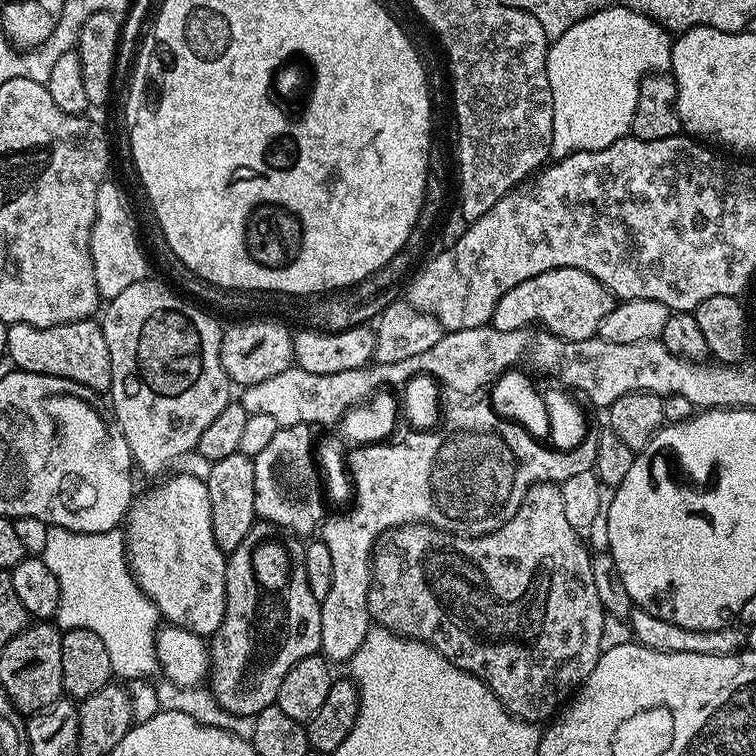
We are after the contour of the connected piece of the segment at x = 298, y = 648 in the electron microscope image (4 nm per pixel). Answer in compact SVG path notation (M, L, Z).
M260 522L255 525L254 531L235 548L227 557L228 569L226 570L226 603L224 603L224 621L217 632L210 637L210 685L212 684L212 696L232 716L248 716L255 718L259 712L266 710L276 703L278 698L278 686L282 686L282 678L290 674L290 666L307 656L314 656L320 652L322 642L322 614L320 613L320 601L310 594L310 582L306 582L306 566L304 565L304 544L287 544L275 536L273 525Z

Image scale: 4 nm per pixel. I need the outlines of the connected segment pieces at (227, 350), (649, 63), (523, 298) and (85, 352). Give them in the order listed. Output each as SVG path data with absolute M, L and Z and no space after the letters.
M276 318L268 319L272 320L244 320L241 324L232 324L223 329L220 338L220 361L233 385L247 386L266 382L266 378L274 378L293 367L293 333L288 332L286 325L274 320Z
M604 8L590 14L566 34L548 45L548 77L554 98L553 157L569 156L571 152L602 150L631 133L631 122L638 106L640 84L648 73L667 73L672 66L672 41L668 29L649 16L629 8Z
M559 268L558 270L546 270L546 274L538 274L534 278L526 278L526 282L518 282L518 286L514 286L514 290L502 294L498 306L494 306L490 324L491 327L506 332L529 326L539 326L541 329L551 332L561 341L579 342L591 340L597 335L602 318L606 318L606 314L610 314L612 307L614 307L614 297L605 284L598 282L598 278L586 274L580 268Z
M95 319L75 320L65 324L55 324L49 328L39 328L29 324L10 324L6 334L6 355L13 360L15 367L22 372L37 372L43 376L60 376L71 380L73 385L93 388L96 392L107 393L112 386L112 362L110 350L106 346L104 329Z

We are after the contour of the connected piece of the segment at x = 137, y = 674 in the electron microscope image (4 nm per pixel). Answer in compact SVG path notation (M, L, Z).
M49 527L48 533L46 534L46 546L42 558L46 562L46 566L50 566L50 574L54 574L54 578L58 578L60 597L58 598L58 610L54 617L56 627L61 630L67 630L69 628L85 628L86 630L94 630L94 634L98 634L98 638L102 638L102 642L106 645L106 651L110 653L110 666L117 677L125 676L125 681L128 682L151 677L151 672L153 671L155 673L158 668L156 662L156 634L162 617L160 613L156 611L156 606L152 603L150 597L141 590L141 588L136 584L136 579L132 577L132 570L128 566L128 558L126 555L125 533L120 530L113 530L111 532L71 532L65 528Z

